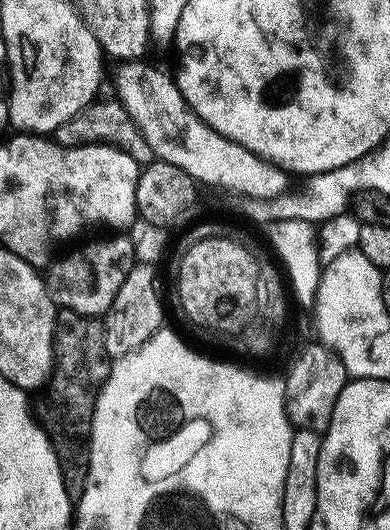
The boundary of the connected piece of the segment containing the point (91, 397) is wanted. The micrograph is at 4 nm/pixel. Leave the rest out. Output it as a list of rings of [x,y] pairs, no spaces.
[[[65,310],[57,313],[54,325],[54,373],[48,385],[50,405],[40,420],[50,431],[50,445],[54,447],[58,463],[62,465],[64,490],[72,502],[80,499],[88,482],[94,407],[104,382],[110,376],[111,363],[112,358],[104,346],[104,324],[101,319]]]

